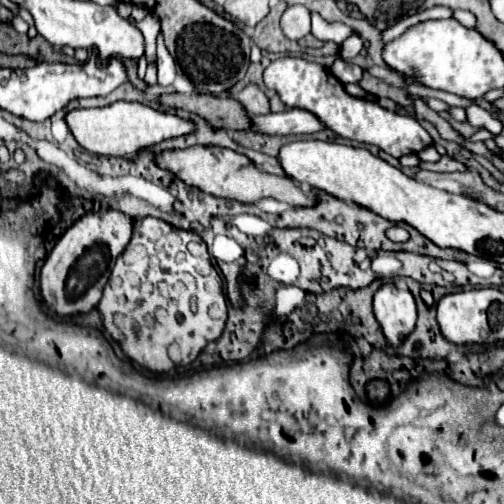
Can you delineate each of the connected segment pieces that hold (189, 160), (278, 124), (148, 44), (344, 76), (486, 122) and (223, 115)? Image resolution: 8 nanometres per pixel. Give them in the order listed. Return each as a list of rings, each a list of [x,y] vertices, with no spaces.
[[[192,146],[184,150],[174,150],[174,152],[164,152],[158,156],[158,164],[170,172],[174,172],[180,180],[184,180],[188,186],[200,188],[202,192],[208,192],[218,198],[226,200],[238,200],[244,204],[254,204],[262,198],[274,198],[278,202],[286,202],[290,206],[298,208],[310,208],[316,206],[318,196],[312,188],[300,188],[292,178],[288,176],[276,176],[268,174],[264,170],[258,170],[256,164],[234,150],[228,148],[216,148],[216,146]]]
[[[284,110],[280,114],[252,116],[254,130],[264,134],[314,134],[326,130],[324,122],[318,116],[312,116],[308,110]]]
[[[148,14],[144,20],[136,22],[133,18],[128,18],[130,23],[140,28],[145,39],[145,56],[148,60],[154,60],[156,54],[156,36],[160,32],[160,20],[156,14]]]
[[[336,60],[332,64],[332,74],[342,82],[342,84],[348,84],[348,82],[360,82],[362,76],[364,76],[364,70],[356,64],[348,64],[344,60]]]
[[[478,104],[466,106],[466,120],[474,128],[486,128],[486,130],[490,130],[490,112],[486,108],[478,106]]]
[[[164,94],[162,104],[194,112],[210,122],[214,128],[226,130],[248,130],[250,114],[244,112],[244,106],[230,96],[212,96],[212,94]]]

